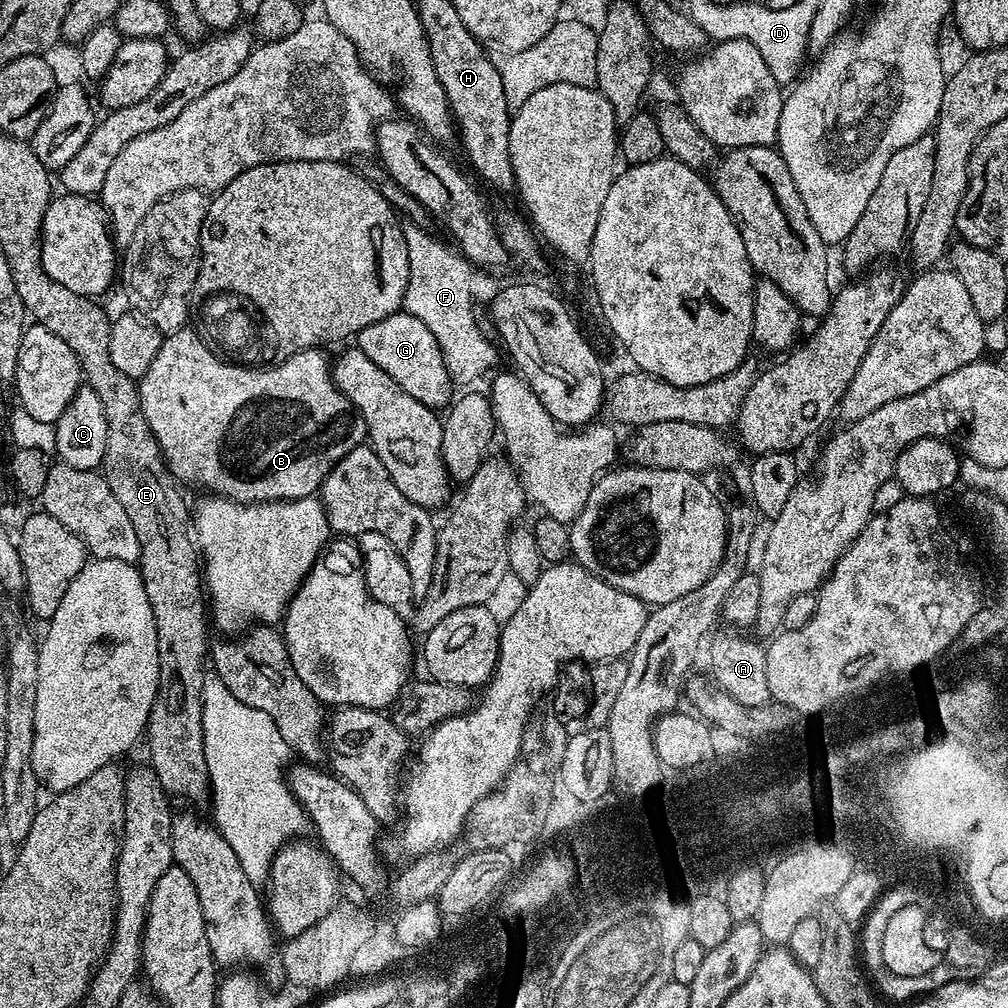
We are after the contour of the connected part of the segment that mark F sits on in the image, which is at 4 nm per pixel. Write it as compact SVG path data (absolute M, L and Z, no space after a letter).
M408 222L403 225L403 230L410 262L410 278L404 295L403 311L418 318L418 322L422 322L422 326L434 334L444 354L453 385L475 385L472 383L479 376L487 377L497 365L495 366L496 348L492 345L493 341L478 330L478 313L472 309L473 265L455 247L447 248L442 241L435 240L425 225Z

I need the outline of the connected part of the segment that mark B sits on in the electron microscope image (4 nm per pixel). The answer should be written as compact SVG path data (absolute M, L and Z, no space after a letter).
M185 326L176 332L167 333L158 354L154 354L154 362L150 362L150 370L146 370L146 374L138 381L142 414L146 414L146 422L150 422L150 430L173 476L180 482L193 480L196 484L205 484L208 487L205 489L211 490L215 495L236 500L240 504L263 504L266 500L297 500L316 496L321 491L330 470L341 458L350 454L350 450L361 447L368 434L366 422L353 408L352 403L336 389L330 360L323 356L320 348L305 348L303 352L296 352L285 364L277 368L229 364L209 348L207 340L199 331L191 332L190 329L191 327Z

